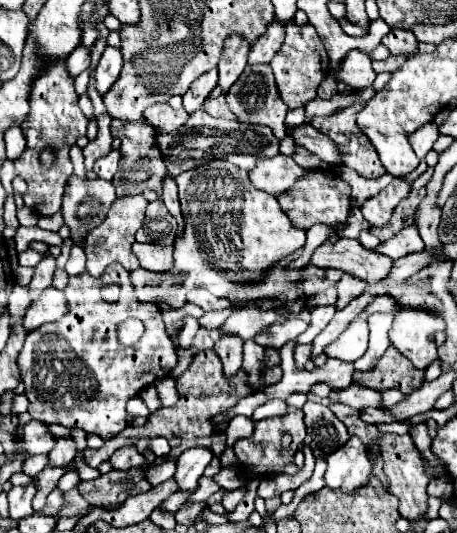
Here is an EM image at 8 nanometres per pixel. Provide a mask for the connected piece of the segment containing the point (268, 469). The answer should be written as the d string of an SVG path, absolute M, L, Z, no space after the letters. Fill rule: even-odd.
M287 406L287 414L283 416L271 416L265 420L255 422L255 430L249 438L241 438L233 444L237 462L241 468L245 470L255 470L257 474L265 476L265 474L281 474L281 470L289 464L293 464L293 456L297 452L297 446L305 440L305 422L303 422L303 410L295 408L295 406ZM289 432L293 436L293 442L289 448L281 446L281 434Z

